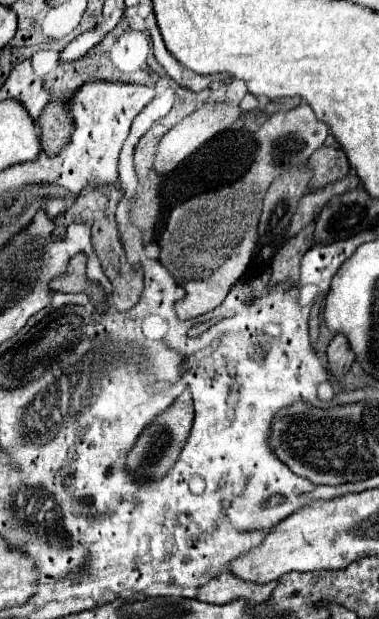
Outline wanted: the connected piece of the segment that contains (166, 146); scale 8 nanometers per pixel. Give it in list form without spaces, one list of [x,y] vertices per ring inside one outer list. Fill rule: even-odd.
[[[206,103],[206,105],[202,105],[196,113],[188,115],[184,121],[180,121],[178,123],[180,127],[172,127],[172,131],[168,131],[162,137],[162,141],[156,145],[156,163],[154,163],[156,171],[160,171],[160,175],[166,175],[172,169],[176,169],[188,155],[192,155],[198,147],[202,147],[206,141],[210,141],[216,133],[226,131],[240,117],[240,113],[242,113],[242,109],[236,109],[228,103]],[[226,119],[228,119],[228,125],[226,125]]]

